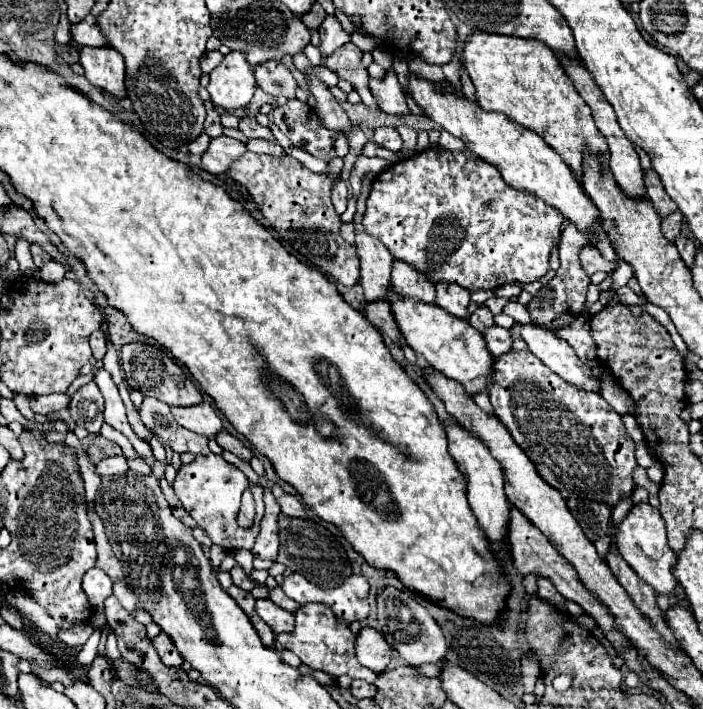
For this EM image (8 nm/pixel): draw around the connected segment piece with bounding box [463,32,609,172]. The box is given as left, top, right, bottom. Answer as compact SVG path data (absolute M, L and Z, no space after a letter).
M473 32L463 48L463 58L465 70L475 86L477 102L485 112L501 112L513 122L537 132L575 172L583 172L585 152L603 166L609 164L609 148L593 122L591 110L577 94L551 48L539 40Z

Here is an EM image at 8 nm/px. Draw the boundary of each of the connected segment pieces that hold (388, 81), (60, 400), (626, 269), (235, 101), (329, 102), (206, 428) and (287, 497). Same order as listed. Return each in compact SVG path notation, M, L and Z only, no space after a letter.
M387 70L383 80L373 80L369 82L373 96L377 98L379 106L383 112L393 114L393 116L405 116L409 114L409 108L405 104L405 94L397 82L397 74Z
M67 394L37 396L37 398L29 398L29 402L31 402L31 410L33 410L33 412L47 414L47 412L57 412L57 410L67 408L67 404L69 404L69 396L67 396Z
M617 258L617 270L613 274L613 286L611 290L619 290L621 286L625 286L629 280L633 278L633 268L629 264L623 262L623 258Z
M229 52L223 58L223 62L209 76L211 76L211 82L207 86L207 92L209 92L211 102L215 104L217 110L233 114L235 110L245 108L251 102L253 92L255 92L255 76L253 76L253 70L251 70L249 62L245 60L245 54L241 54L241 52Z
M309 78L309 86L311 86L311 94L317 98L317 106L315 106L315 114L321 118L323 126L327 130L339 130L339 132L347 132L353 128L349 116L345 114L345 110L339 106L339 102L331 96L329 88L317 80L317 78Z
M209 402L187 408L171 408L171 412L183 428L201 434L205 438L215 438L215 434L223 430L223 420Z
M283 494L277 502L279 502L281 512L283 512L285 516L305 518L305 506L299 502L299 498L297 498L297 496L293 496L293 494Z

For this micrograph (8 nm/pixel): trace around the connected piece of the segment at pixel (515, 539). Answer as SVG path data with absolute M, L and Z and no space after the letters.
M513 506L511 508L511 522L509 522L509 540L511 540L511 556L513 556L513 564L517 574L525 576L525 574L543 574L547 576L553 586L567 598L577 602L589 616L595 618L597 626L601 630L615 630L615 622L613 622L613 614L607 612L607 608L601 604L601 600L597 600L595 594L589 594L589 590L585 590L585 586L581 586L581 578L577 576L577 570L551 546L551 542Z

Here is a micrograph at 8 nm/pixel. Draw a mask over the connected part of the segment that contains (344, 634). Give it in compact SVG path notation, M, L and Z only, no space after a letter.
M325 604L299 606L299 610L295 612L295 630L285 632L285 634L275 634L275 640L283 648L297 654L299 660L313 670L323 670L331 676L347 674L353 680L361 678L367 682L375 682L375 678L377 678L377 674L373 670L369 670L357 662L355 650L353 650L355 634L349 630L347 622L337 622L337 616Z

